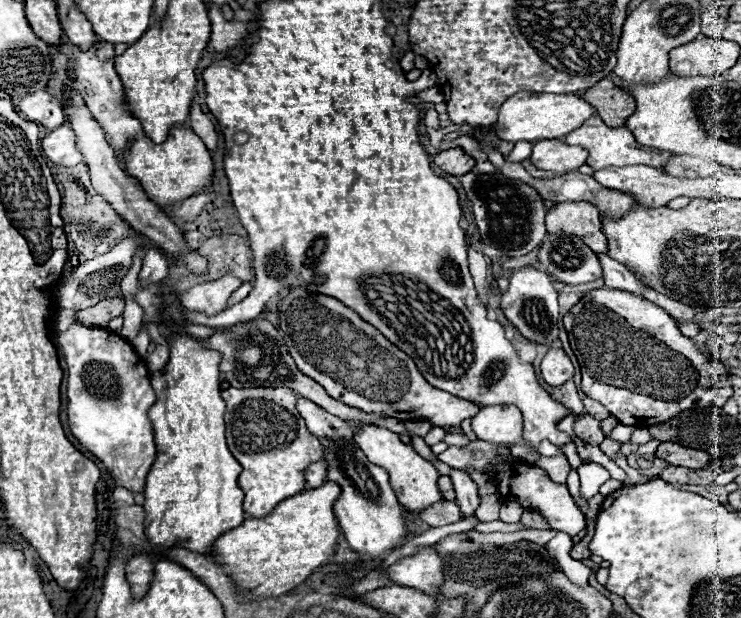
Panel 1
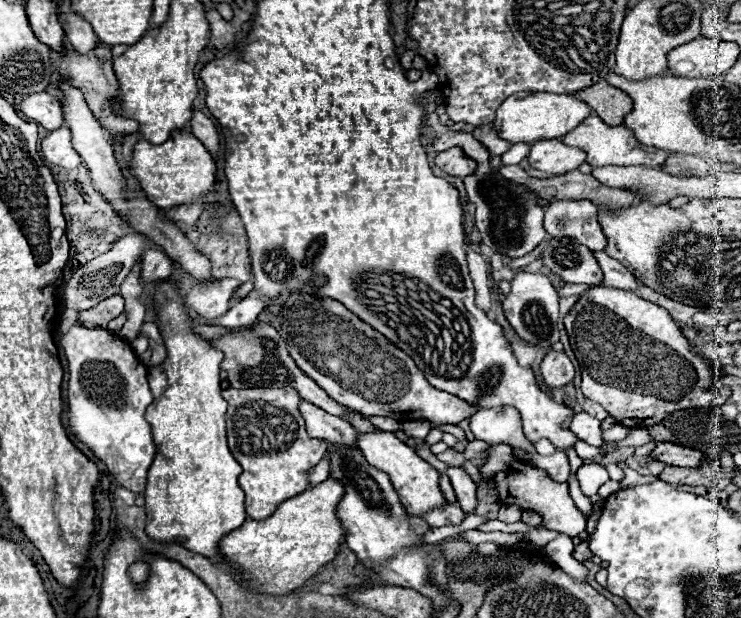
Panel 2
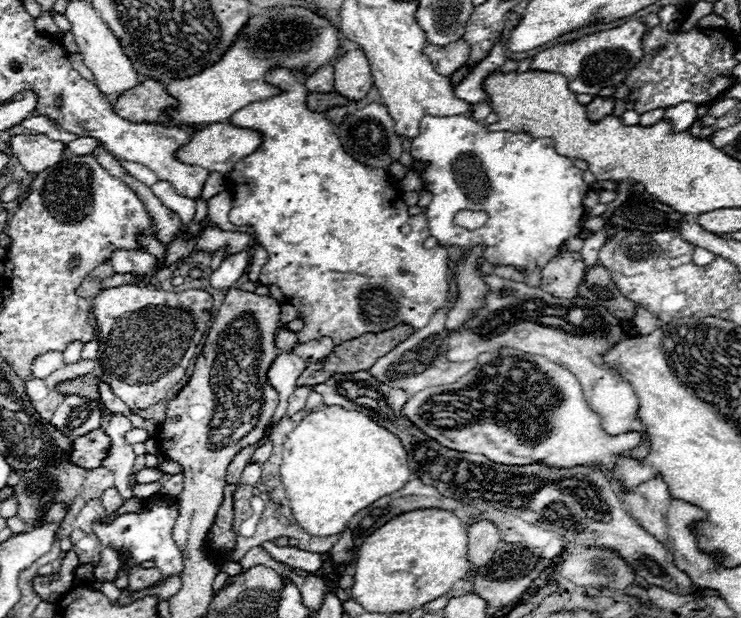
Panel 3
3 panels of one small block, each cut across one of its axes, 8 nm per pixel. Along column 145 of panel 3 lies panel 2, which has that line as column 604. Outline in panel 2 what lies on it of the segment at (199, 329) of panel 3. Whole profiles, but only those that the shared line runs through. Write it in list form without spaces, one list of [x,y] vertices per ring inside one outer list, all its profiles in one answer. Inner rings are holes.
[[[608,286],[588,288],[586,292],[580,294],[578,302],[576,302],[574,308],[572,308],[572,314],[566,314],[564,326],[566,326],[566,330],[568,330],[572,350],[574,350],[576,358],[578,358],[582,370],[584,370],[584,372],[592,372],[592,374],[582,374],[582,386],[580,386],[580,388],[582,388],[582,394],[584,394],[588,400],[594,400],[594,402],[602,404],[602,406],[610,412],[610,416],[616,418],[622,426],[628,426],[628,428],[638,428],[638,426],[640,426],[640,428],[648,428],[648,426],[654,426],[654,424],[660,422],[664,416],[668,416],[668,414],[672,414],[672,412],[676,412],[676,410],[684,410],[684,408],[692,408],[692,406],[712,406],[712,404],[716,404],[714,396],[718,396],[718,392],[724,390],[724,384],[722,384],[722,388],[720,388],[720,382],[718,382],[718,378],[720,378],[724,372],[722,372],[716,364],[706,364],[702,356],[698,356],[698,354],[694,354],[694,352],[690,350],[688,340],[682,336],[680,328],[676,326],[676,322],[674,322],[672,316],[668,314],[668,310],[664,310],[664,308],[660,308],[660,306],[648,302],[648,300],[642,300],[642,298],[636,296],[634,292],[628,292],[628,290],[612,290],[612,288],[608,288]]]

